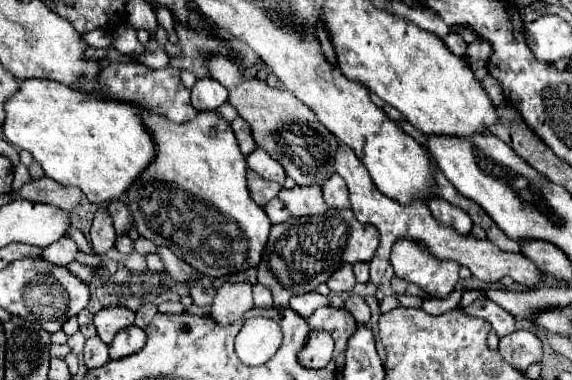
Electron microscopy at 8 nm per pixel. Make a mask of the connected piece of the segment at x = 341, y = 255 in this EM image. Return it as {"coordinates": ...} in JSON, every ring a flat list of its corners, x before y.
{"coordinates":[[327,209,323,215,313,217,289,217,287,221,273,225,263,259,257,267,259,283,273,291,275,307,289,307,289,297,315,291,325,283,341,263,367,263,375,255,379,245,379,233,373,225,363,225,355,219,351,209]]}

